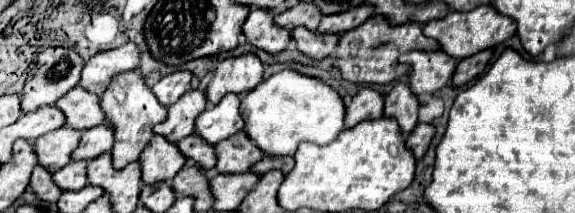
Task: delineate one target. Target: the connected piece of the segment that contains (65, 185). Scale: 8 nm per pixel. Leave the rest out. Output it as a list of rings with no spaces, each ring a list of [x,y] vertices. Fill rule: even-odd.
[[[70,162],[68,166],[64,166],[64,170],[58,170],[58,172],[52,174],[54,184],[62,192],[82,190],[86,186],[86,182],[84,182],[84,166],[86,166],[86,162]]]

